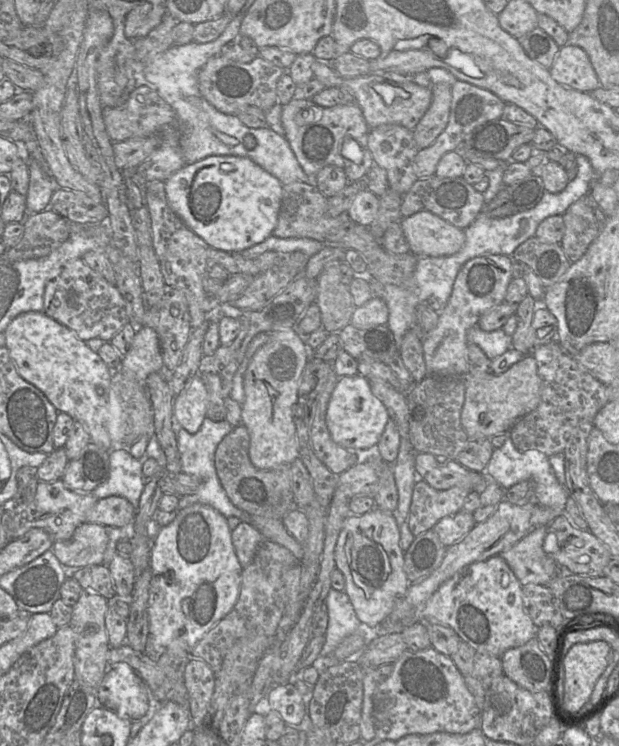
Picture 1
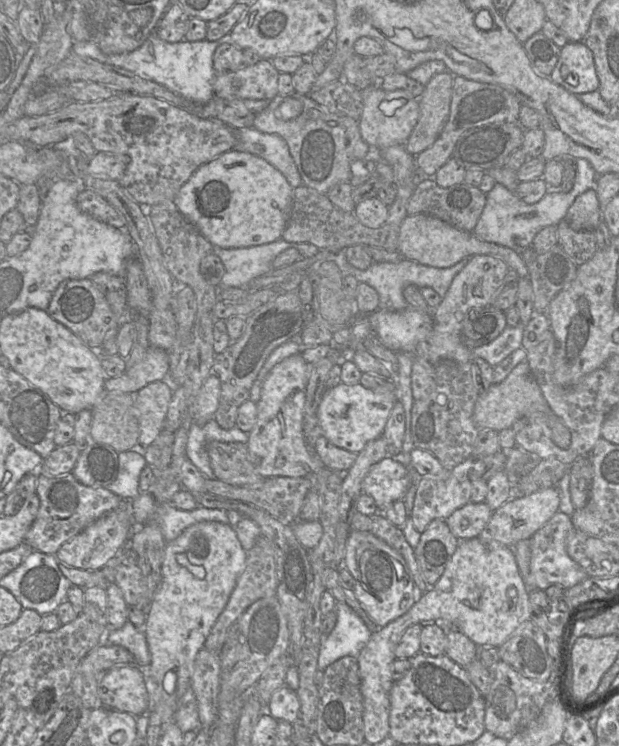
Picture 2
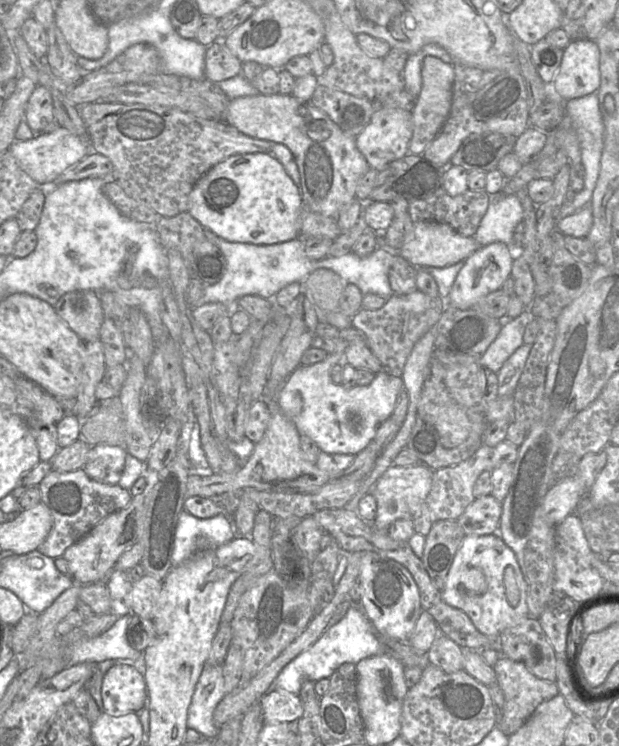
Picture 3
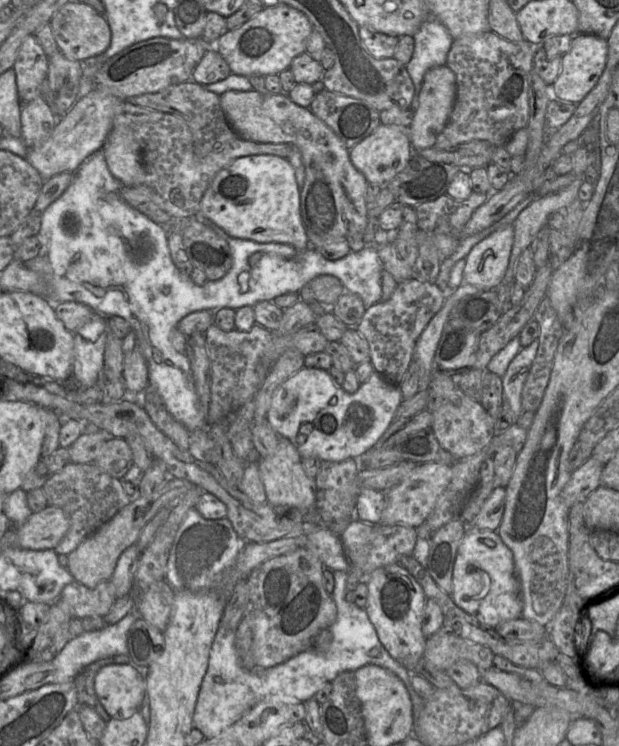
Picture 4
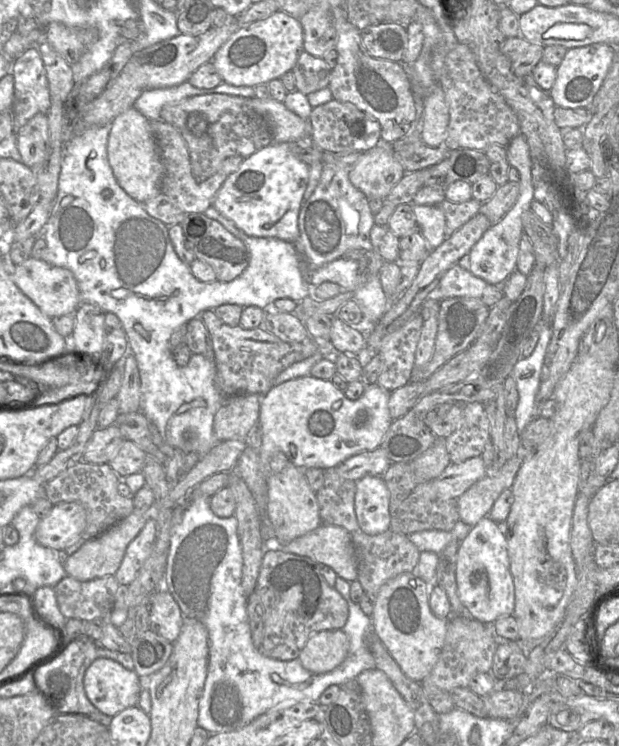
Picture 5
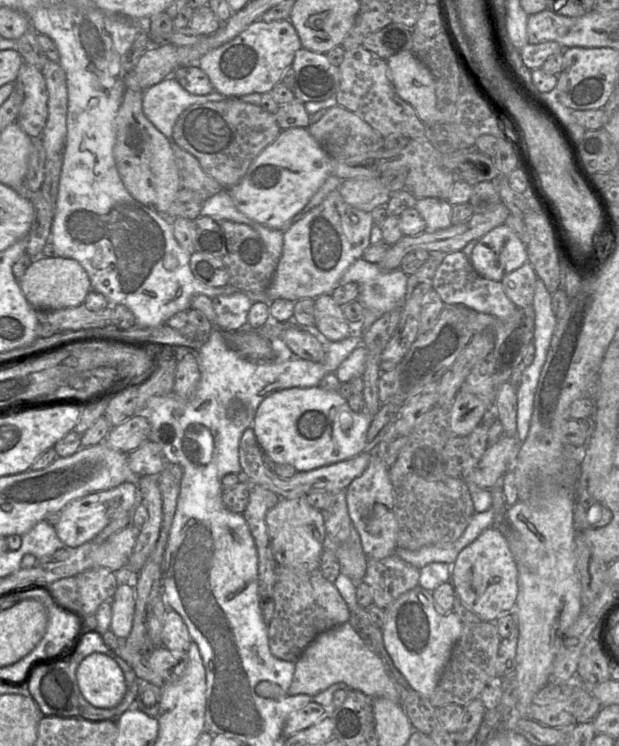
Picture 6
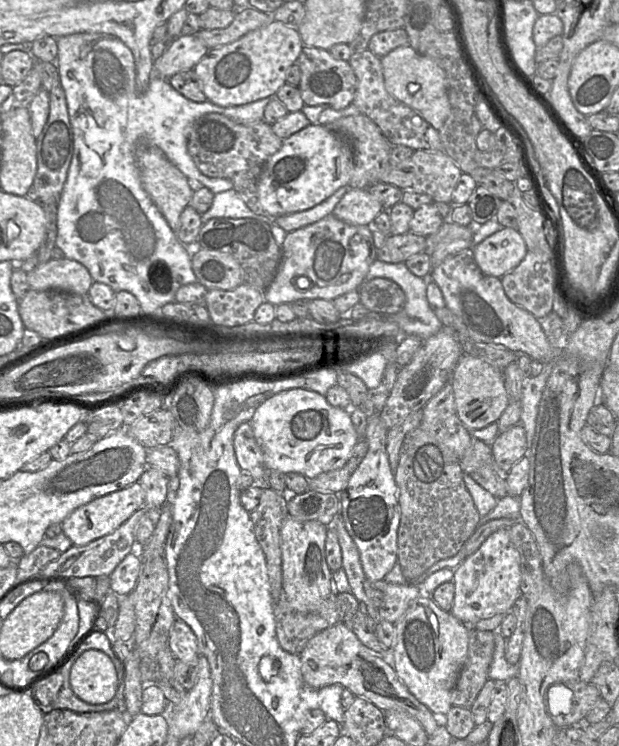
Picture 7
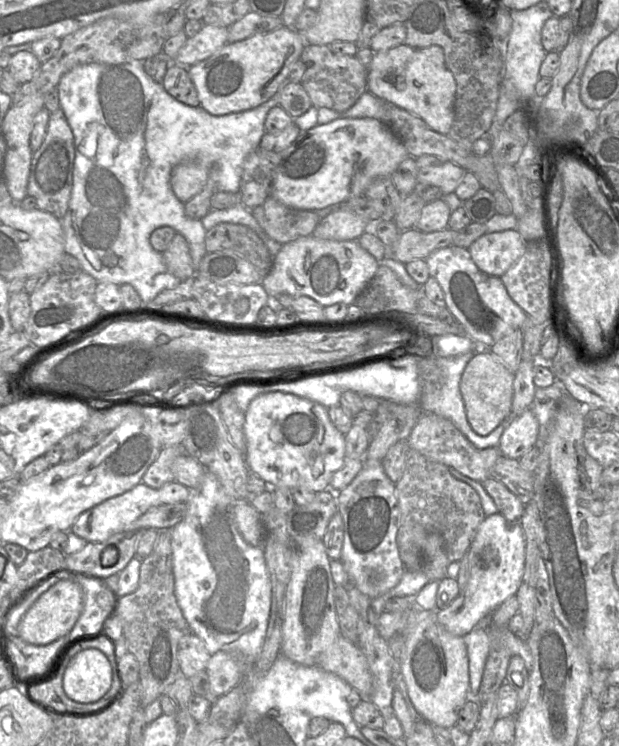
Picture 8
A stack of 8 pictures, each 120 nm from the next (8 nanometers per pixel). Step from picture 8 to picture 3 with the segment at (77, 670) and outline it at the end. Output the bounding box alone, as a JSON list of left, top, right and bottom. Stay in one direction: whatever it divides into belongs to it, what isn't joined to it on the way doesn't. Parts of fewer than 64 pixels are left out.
[102,664,147,716]

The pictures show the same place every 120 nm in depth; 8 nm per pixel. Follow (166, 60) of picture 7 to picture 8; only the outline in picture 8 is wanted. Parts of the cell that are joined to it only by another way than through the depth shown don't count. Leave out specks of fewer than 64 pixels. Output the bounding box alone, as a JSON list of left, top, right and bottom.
[172,24,228,68]

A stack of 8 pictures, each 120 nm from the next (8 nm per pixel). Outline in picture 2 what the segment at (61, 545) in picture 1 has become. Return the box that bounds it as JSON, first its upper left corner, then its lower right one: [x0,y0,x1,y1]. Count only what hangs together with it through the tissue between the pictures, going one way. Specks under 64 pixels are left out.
[55,506,133,570]

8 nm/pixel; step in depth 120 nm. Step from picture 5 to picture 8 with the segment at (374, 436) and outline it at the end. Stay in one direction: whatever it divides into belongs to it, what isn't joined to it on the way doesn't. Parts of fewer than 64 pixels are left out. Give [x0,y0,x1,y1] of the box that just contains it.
[244,391,345,492]

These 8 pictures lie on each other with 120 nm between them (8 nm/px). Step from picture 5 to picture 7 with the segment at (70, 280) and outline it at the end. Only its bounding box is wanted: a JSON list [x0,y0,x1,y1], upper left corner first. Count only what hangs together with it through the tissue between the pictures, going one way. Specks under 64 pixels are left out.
[27,258,94,295]

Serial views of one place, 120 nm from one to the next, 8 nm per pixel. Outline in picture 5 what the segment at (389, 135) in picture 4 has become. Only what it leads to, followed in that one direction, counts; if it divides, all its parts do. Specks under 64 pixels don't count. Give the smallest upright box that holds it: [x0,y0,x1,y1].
[349,141,406,199]

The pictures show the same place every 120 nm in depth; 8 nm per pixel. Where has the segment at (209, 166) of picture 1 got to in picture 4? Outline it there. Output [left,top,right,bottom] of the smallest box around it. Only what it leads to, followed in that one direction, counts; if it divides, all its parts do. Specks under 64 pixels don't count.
[201,154,310,250]

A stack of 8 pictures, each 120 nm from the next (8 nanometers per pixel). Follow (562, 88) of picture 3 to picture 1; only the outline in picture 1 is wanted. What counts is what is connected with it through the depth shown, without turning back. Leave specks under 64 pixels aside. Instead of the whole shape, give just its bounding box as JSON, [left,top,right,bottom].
[550,45,600,93]

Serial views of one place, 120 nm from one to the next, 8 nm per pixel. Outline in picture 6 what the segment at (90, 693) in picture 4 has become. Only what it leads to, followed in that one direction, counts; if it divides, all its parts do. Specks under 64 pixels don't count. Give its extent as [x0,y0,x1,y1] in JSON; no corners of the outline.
[28,630,141,720]

